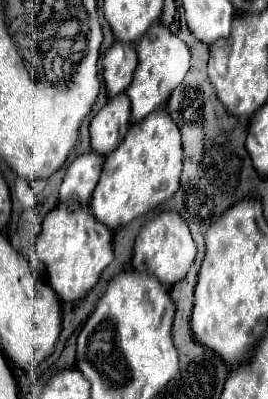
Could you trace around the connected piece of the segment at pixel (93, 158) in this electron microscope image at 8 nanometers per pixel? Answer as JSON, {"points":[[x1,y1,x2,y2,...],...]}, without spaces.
{"points":[[95,150,75,156,75,160,65,170,65,178,61,184,61,200,75,198,81,204,89,204,103,162,105,158,101,158,101,154,97,154]]}

